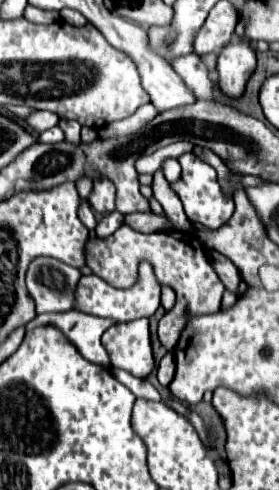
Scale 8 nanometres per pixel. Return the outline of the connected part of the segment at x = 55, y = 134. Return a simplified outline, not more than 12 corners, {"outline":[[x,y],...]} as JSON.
{"outline":[[58,126],[38,136],[38,142],[56,144],[64,140],[64,132]]}

